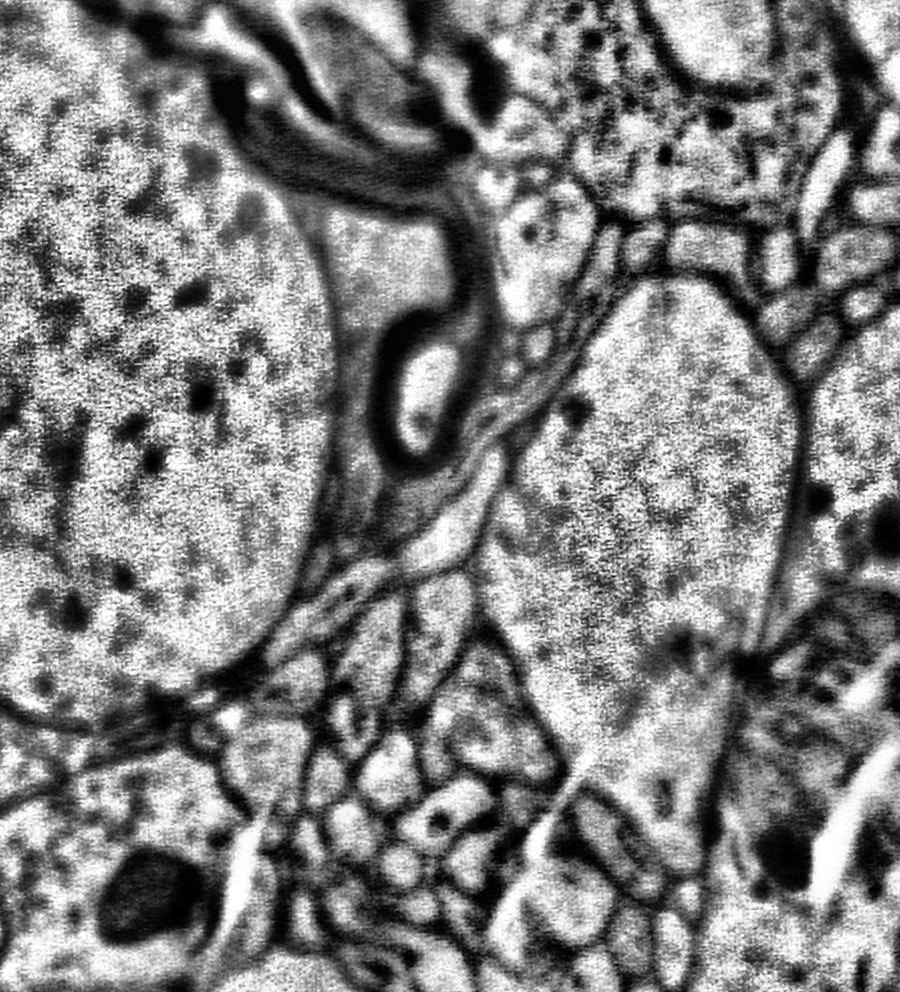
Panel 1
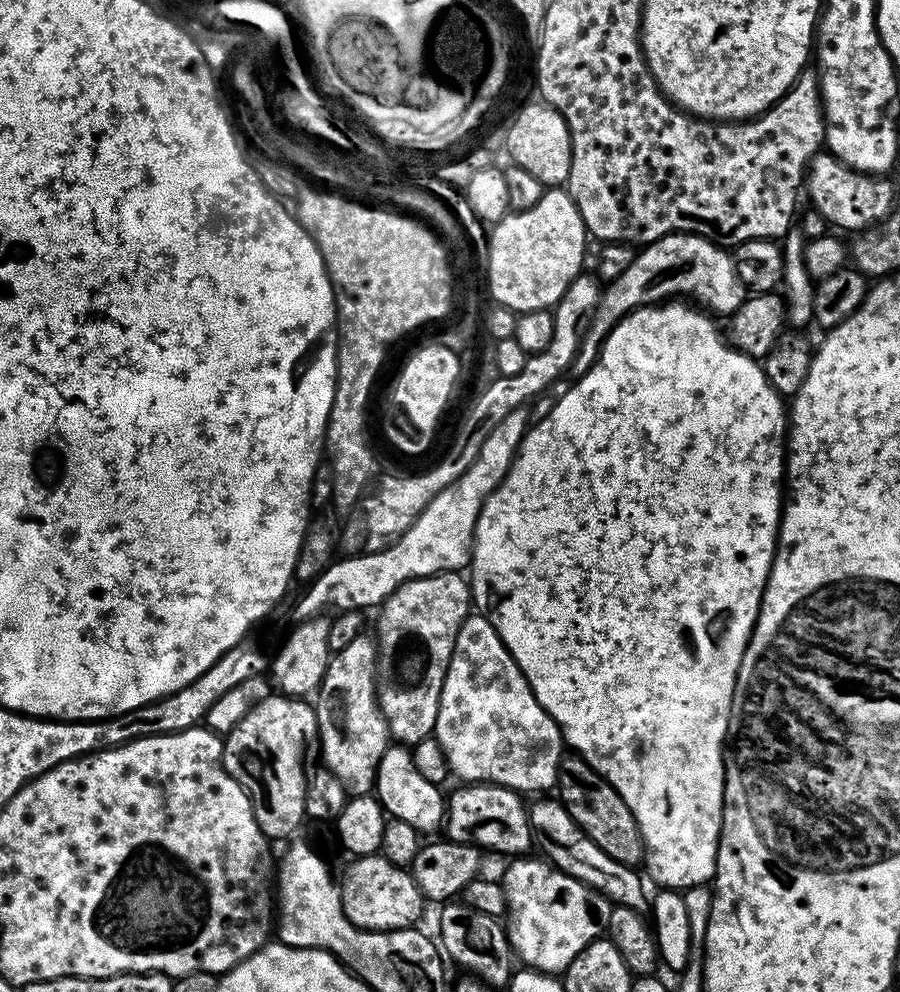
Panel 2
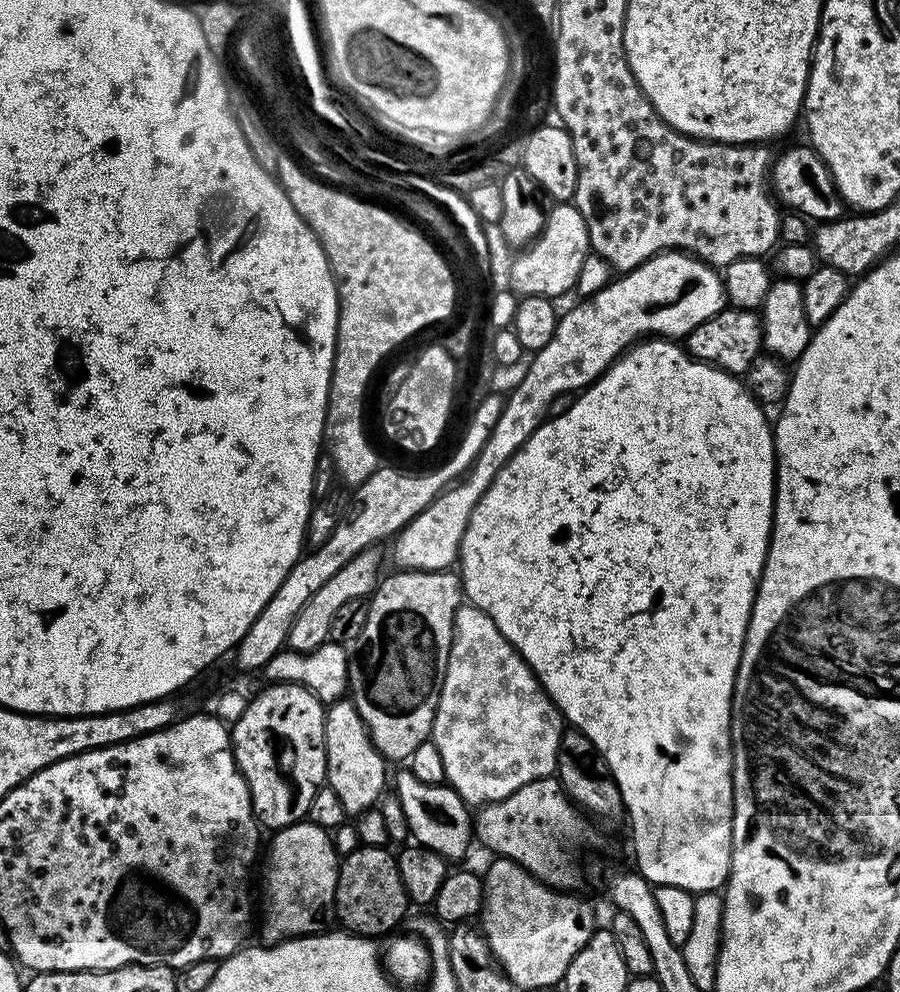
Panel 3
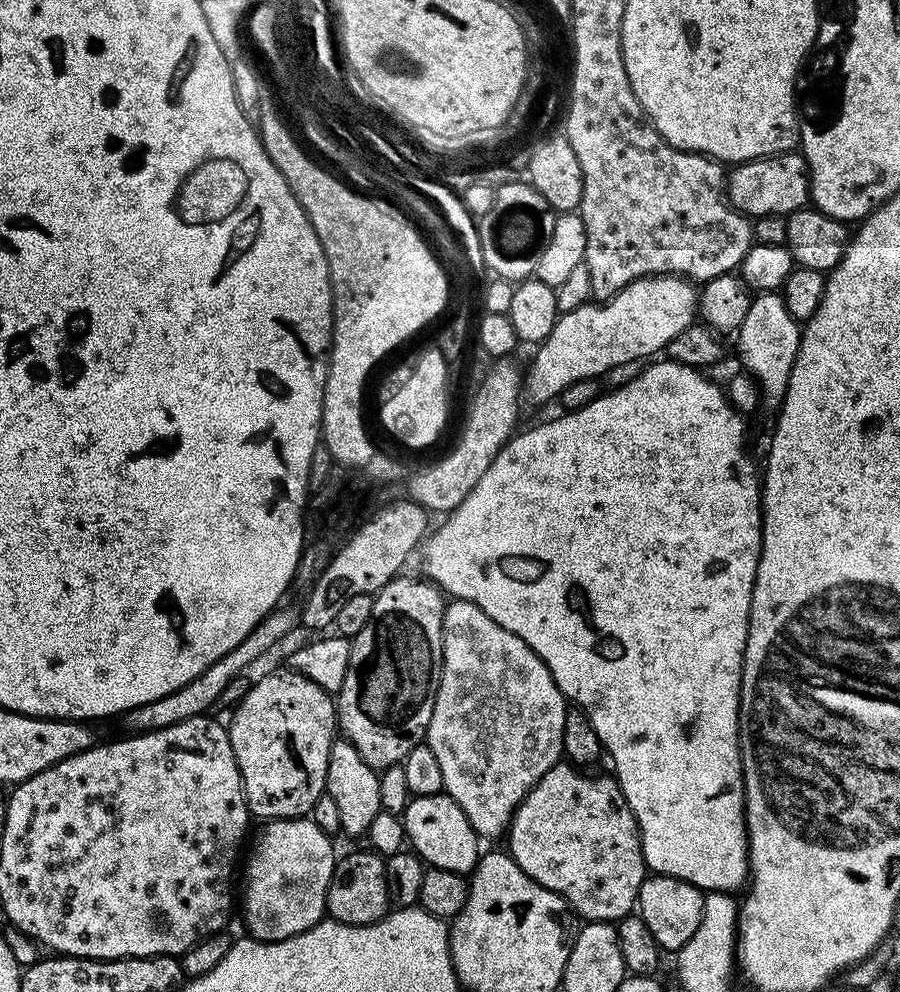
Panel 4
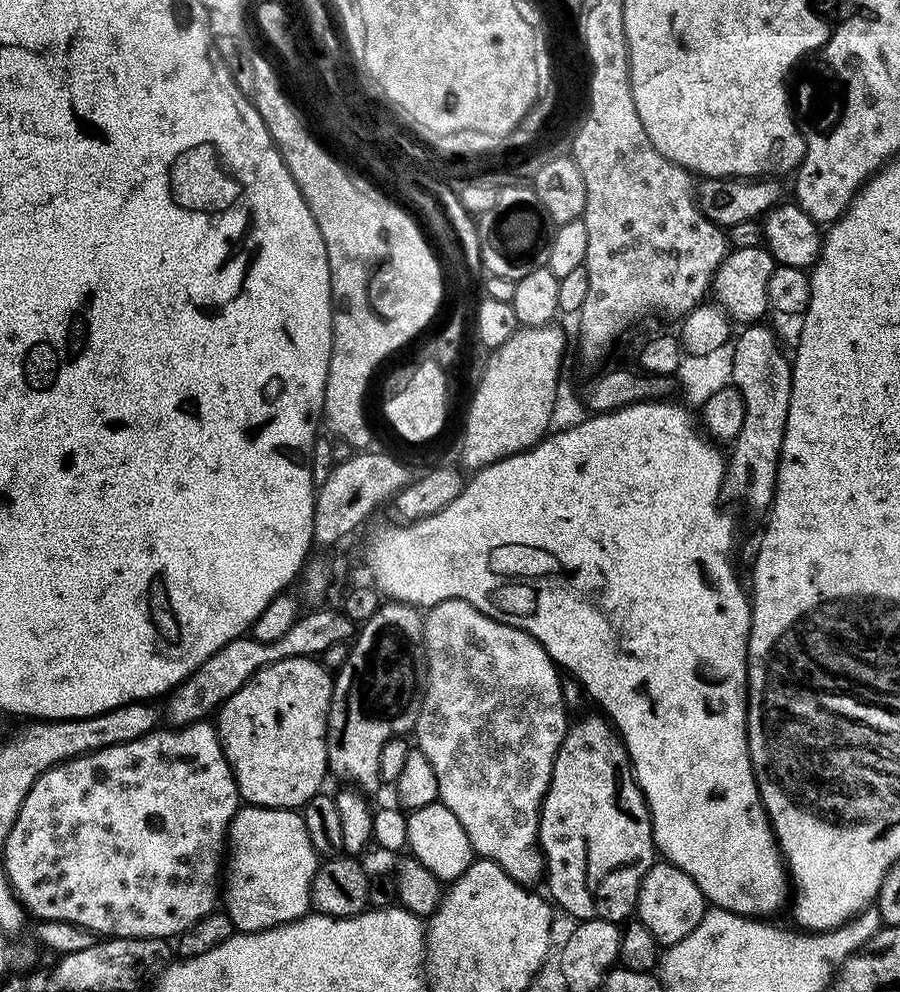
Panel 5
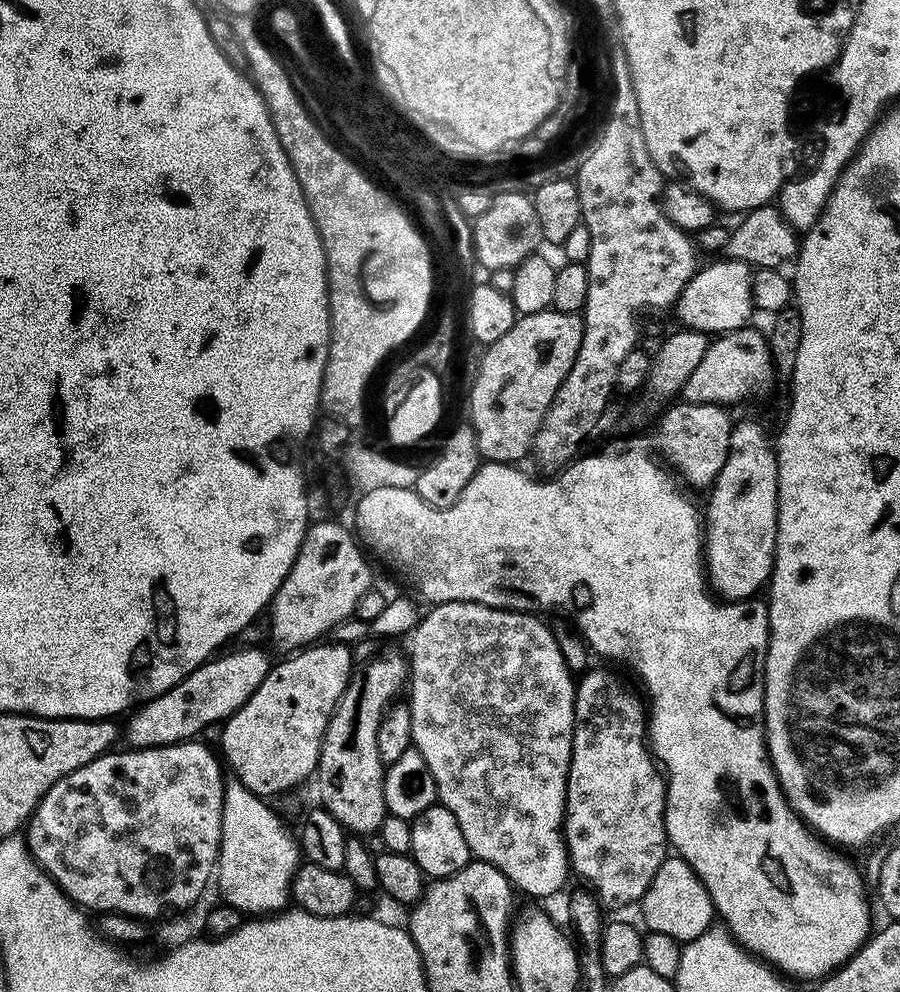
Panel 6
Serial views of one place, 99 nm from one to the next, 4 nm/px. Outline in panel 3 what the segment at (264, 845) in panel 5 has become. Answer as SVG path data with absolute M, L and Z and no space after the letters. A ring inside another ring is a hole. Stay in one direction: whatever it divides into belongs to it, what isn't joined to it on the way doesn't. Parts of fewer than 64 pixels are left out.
M311 822L291 824L275 833L272 845L267 845L268 873L264 876L264 888L268 891L268 909L264 912L264 936L268 942L283 942L298 936L310 936L325 931L329 927L328 919L334 916L336 903L336 874L338 855L332 849L332 840L325 829Z

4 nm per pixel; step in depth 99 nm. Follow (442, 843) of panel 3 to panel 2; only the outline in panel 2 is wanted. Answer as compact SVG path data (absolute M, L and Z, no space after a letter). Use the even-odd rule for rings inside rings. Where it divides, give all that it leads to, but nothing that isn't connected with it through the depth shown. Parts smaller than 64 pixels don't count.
M390 746L382 754L382 762L376 771L374 795L389 817L410 822L417 833L432 832L446 820L446 796L437 785L426 782L412 761L412 753L404 746Z

